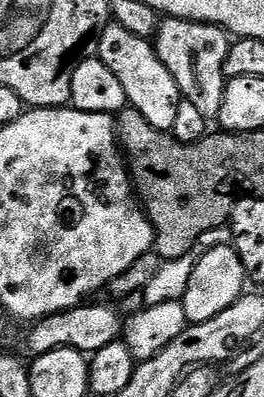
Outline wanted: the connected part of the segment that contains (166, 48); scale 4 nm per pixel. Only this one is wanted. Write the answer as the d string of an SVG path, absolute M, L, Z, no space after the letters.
M171 16L159 23L152 43L160 62L168 66L168 74L176 78L176 86L182 91L182 99L199 108L206 121L217 121L220 102L224 102L227 81L224 62L232 43L226 29L217 24L204 24L200 20L181 20Z

